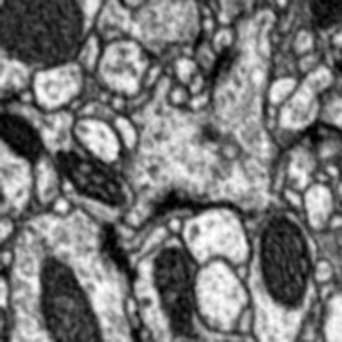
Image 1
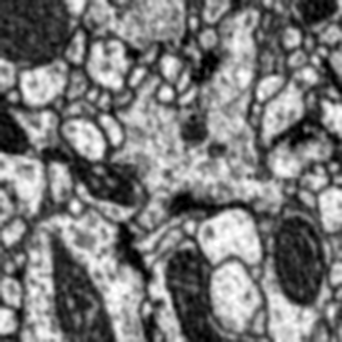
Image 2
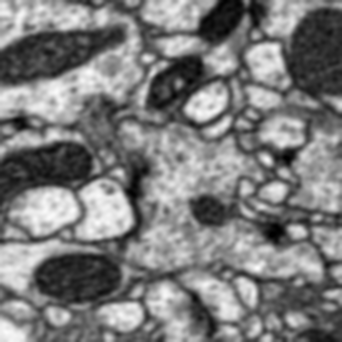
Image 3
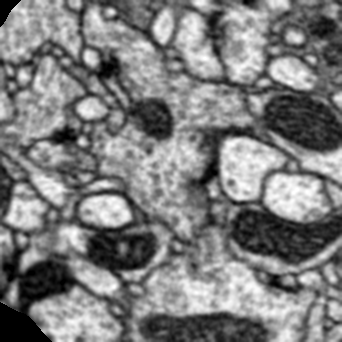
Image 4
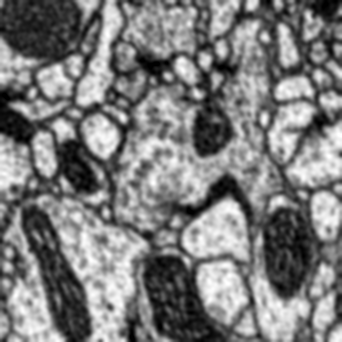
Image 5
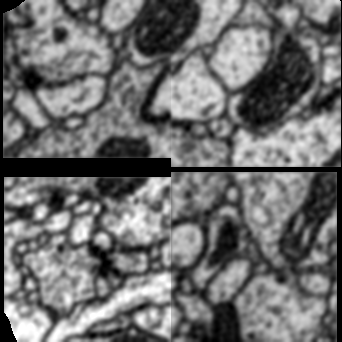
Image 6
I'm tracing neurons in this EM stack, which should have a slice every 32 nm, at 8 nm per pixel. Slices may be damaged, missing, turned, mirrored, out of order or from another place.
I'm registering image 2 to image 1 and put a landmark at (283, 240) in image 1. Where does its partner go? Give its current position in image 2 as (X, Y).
(297, 241)

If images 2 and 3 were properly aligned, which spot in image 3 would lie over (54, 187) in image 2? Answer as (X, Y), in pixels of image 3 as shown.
(166, 39)

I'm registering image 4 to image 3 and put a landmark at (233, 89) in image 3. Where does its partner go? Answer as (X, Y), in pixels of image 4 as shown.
(72, 207)

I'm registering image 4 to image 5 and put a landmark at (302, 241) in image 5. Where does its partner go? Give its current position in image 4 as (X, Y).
(304, 104)

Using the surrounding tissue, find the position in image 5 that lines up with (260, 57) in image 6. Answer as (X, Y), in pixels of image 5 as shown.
(209, 303)

